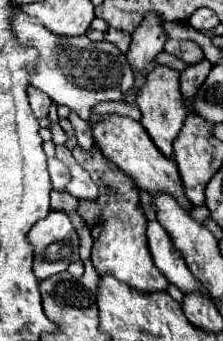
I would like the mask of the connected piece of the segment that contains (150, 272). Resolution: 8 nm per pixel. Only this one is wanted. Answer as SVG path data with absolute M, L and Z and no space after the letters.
M79 147L73 151L75 161L85 167L91 175L91 179L99 187L99 199L97 201L79 201L77 213L85 219L85 223L91 229L93 235L93 251L91 251L91 263L99 275L113 275L121 283L135 287L137 291L165 291L167 289L167 279L165 275L153 265L151 253L147 249L147 237L145 237L145 227L147 219L139 207L139 191L133 187L133 183L119 171L109 159L101 155L97 147L93 147L89 153L83 153Z

